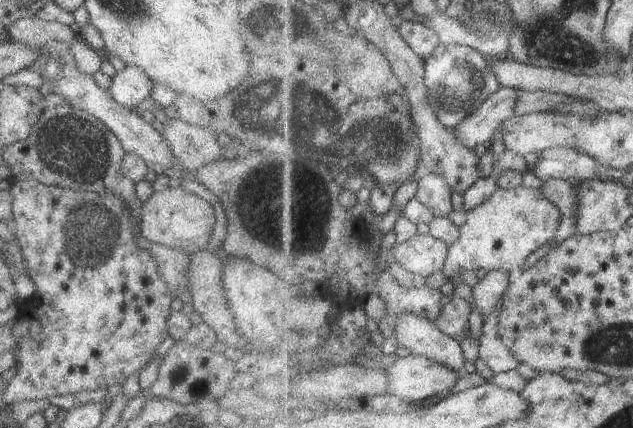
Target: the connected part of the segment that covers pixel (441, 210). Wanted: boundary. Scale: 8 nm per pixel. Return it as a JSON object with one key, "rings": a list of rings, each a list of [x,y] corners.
{"rings":[[[439,173],[420,174],[416,197],[430,206],[437,216],[447,217],[454,210],[452,194],[455,190],[449,179]]]}

